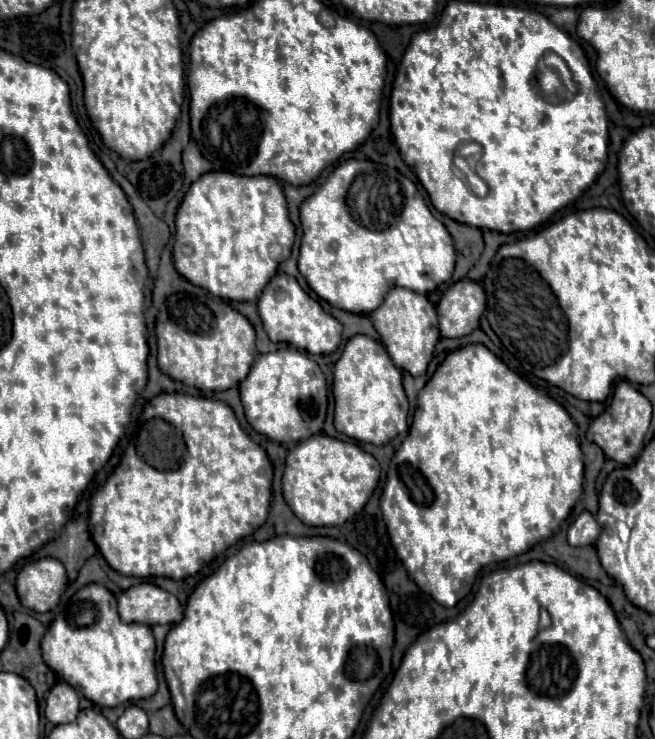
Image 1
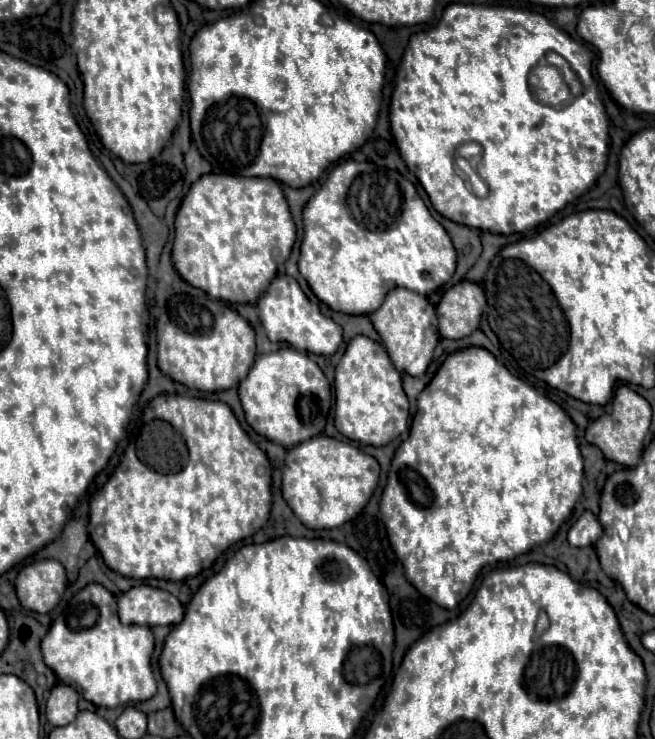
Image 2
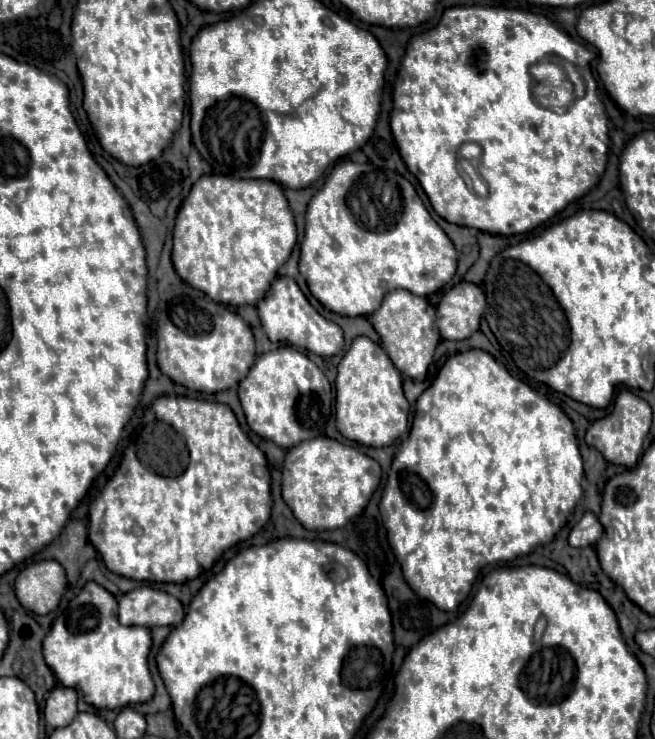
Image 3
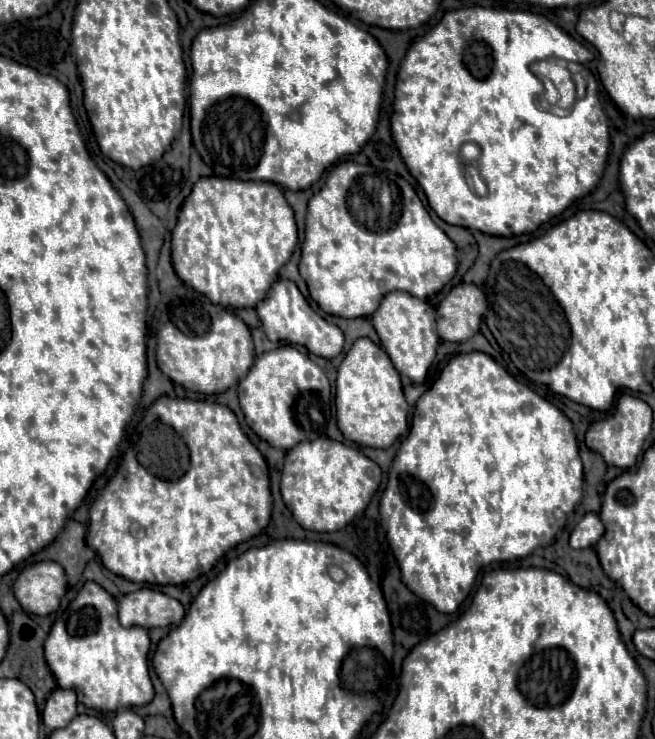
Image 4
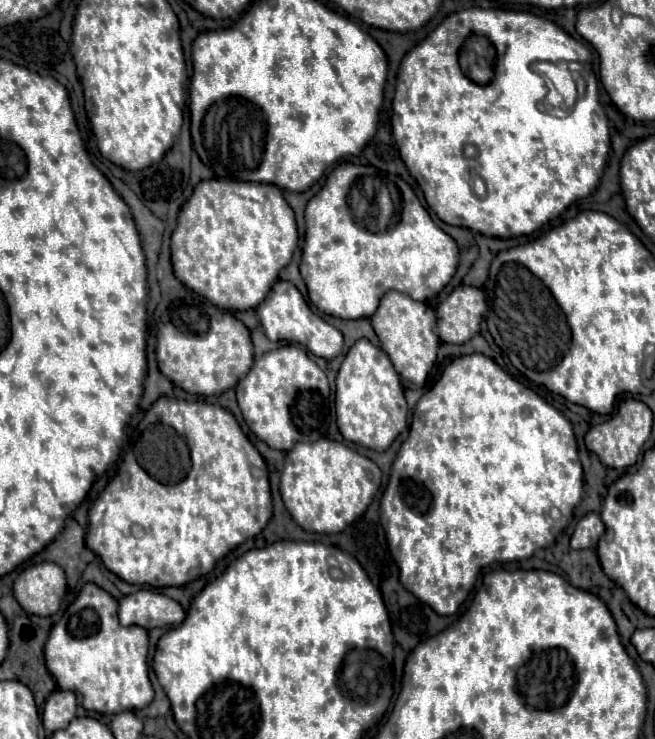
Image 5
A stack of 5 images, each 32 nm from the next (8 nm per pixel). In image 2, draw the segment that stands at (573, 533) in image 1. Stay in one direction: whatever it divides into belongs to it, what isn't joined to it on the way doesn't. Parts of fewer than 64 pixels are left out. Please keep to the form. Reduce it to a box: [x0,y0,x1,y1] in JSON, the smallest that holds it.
[568,510,602,548]

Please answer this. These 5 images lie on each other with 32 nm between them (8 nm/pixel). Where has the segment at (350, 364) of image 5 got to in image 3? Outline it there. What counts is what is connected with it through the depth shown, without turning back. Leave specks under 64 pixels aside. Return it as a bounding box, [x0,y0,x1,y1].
[336,336,408,446]

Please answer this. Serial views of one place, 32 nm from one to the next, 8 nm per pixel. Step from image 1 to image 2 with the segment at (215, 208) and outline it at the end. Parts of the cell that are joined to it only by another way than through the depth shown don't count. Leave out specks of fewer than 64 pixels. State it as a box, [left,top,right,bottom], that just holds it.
[172,174,296,304]

